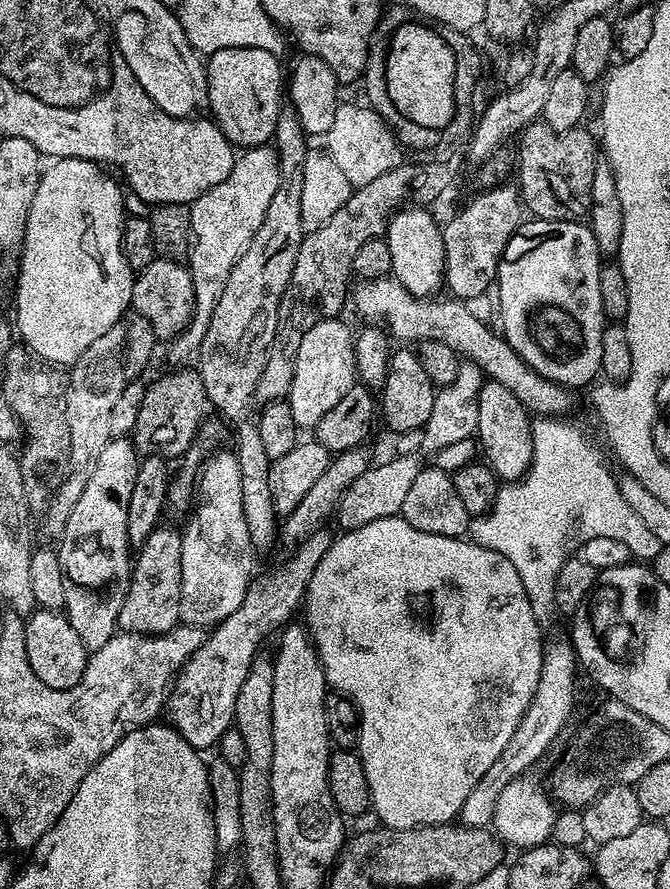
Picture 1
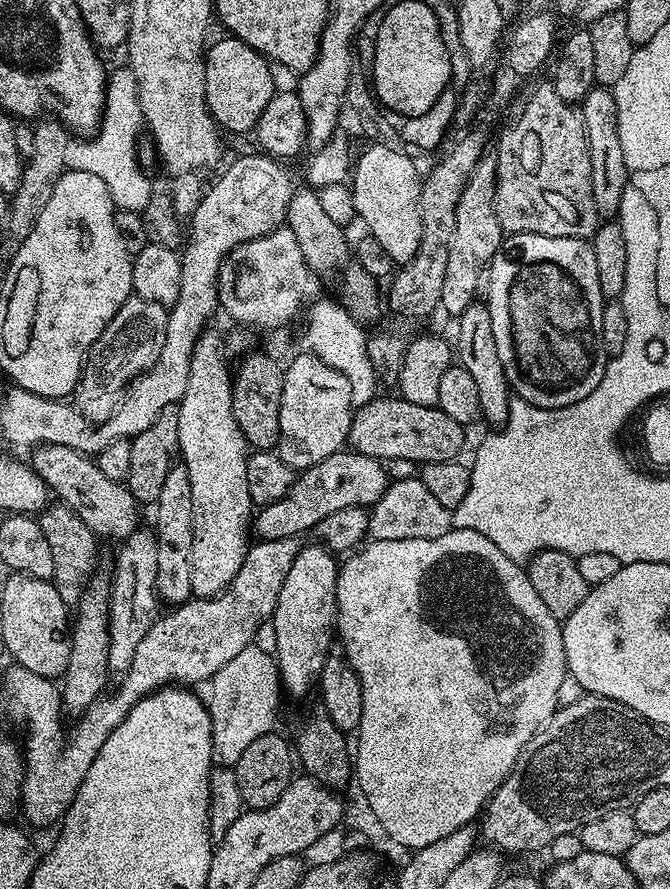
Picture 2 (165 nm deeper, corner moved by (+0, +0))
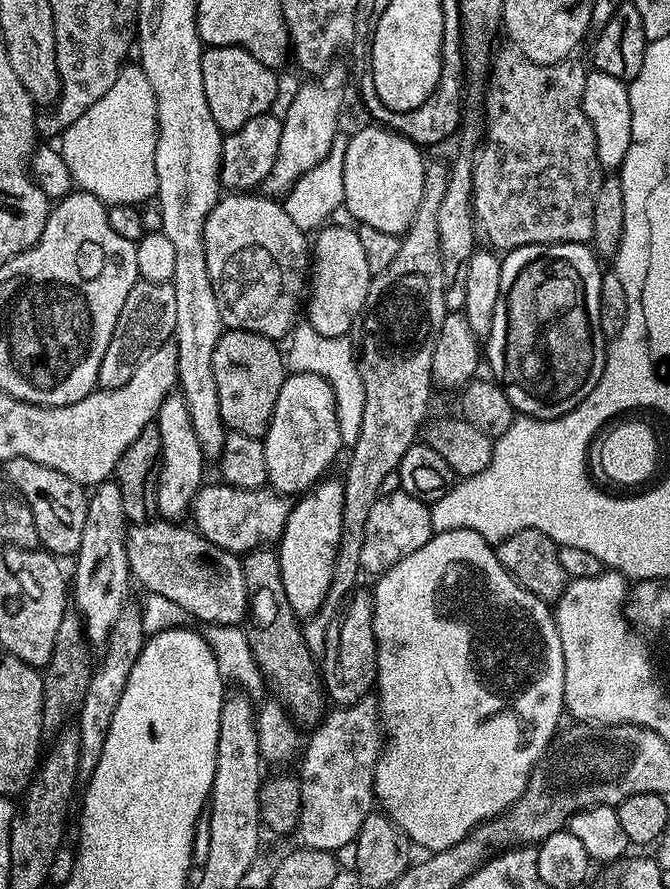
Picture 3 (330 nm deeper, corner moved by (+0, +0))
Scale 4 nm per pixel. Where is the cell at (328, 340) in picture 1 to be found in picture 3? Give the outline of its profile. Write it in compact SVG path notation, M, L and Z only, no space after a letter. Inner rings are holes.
M298 372L287 375L279 390L267 434L262 439L266 450L266 472L270 488L287 496L298 496L311 488L327 473L325 471L344 446L337 422L335 396L329 382L314 373Z

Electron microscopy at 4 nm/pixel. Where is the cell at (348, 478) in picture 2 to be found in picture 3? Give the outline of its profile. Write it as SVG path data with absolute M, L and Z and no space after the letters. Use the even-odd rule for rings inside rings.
M215 483L201 485L192 503L190 516L194 518L193 525L201 536L220 549L239 556L280 538L292 513L293 501L287 495L267 487L246 490L232 484Z

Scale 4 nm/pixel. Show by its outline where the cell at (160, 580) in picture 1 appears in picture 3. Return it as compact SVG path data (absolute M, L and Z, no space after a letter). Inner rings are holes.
M167 396L158 410L155 421L158 434L162 434L160 467L154 480L154 508L161 517L173 522L183 521L192 511L196 492L205 483L204 451L198 446L198 434L194 434L194 422L190 422L190 410L186 410L183 396Z

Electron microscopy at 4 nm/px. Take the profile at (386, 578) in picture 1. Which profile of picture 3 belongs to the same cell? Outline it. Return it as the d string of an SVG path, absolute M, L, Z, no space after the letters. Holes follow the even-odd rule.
M455 528L454 530L446 530L445 532L437 532L431 536L426 542L426 546L418 546L418 550L414 550L414 554L406 554L406 558L402 558L396 564L390 565L385 572L379 573L376 588L371 589L372 594L372 621L374 622L374 638L376 639L376 687L378 693L378 707L380 710L380 722L382 732L386 739L383 741L380 757L376 763L374 770L374 782L372 790L375 799L382 807L383 815L386 815L397 824L400 829L408 835L409 841L413 845L416 844L420 848L425 848L425 853L441 852L462 842L470 833L479 828L488 820L494 820L504 812L511 808L514 802L518 802L518 798L522 798L522 794L528 785L530 774L534 770L536 763L540 761L541 756L548 750L548 745L552 743L557 735L558 729L561 727L560 715L565 715L564 706L564 659L562 658L562 638L558 638L558 626L553 609L549 607L545 601L538 599L534 594L530 594L530 590L526 590L522 585L513 578L506 570L506 566L502 566L502 562L498 562L496 550L493 545L488 543L486 538L482 538L482 534L478 534L474 530L466 530L465 528Z

